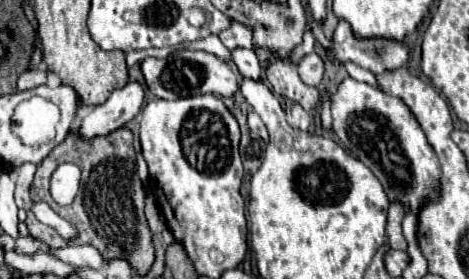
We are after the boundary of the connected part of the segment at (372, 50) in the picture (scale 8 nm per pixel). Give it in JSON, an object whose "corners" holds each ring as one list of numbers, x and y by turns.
{"corners":[[340,21,334,35,328,57,338,63,352,61,372,73,384,73,400,69,408,63,408,49,404,43,386,41,386,39,366,39,360,41,352,35,352,29,346,21]]}

